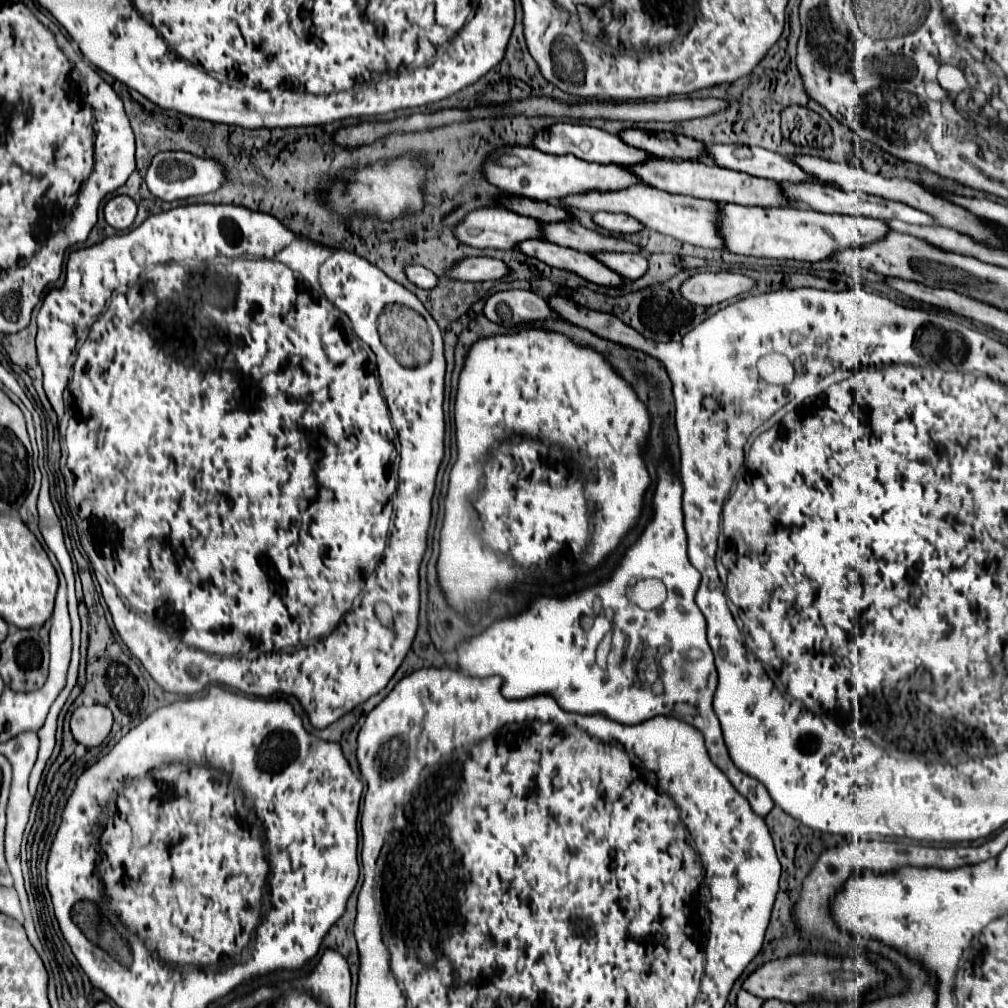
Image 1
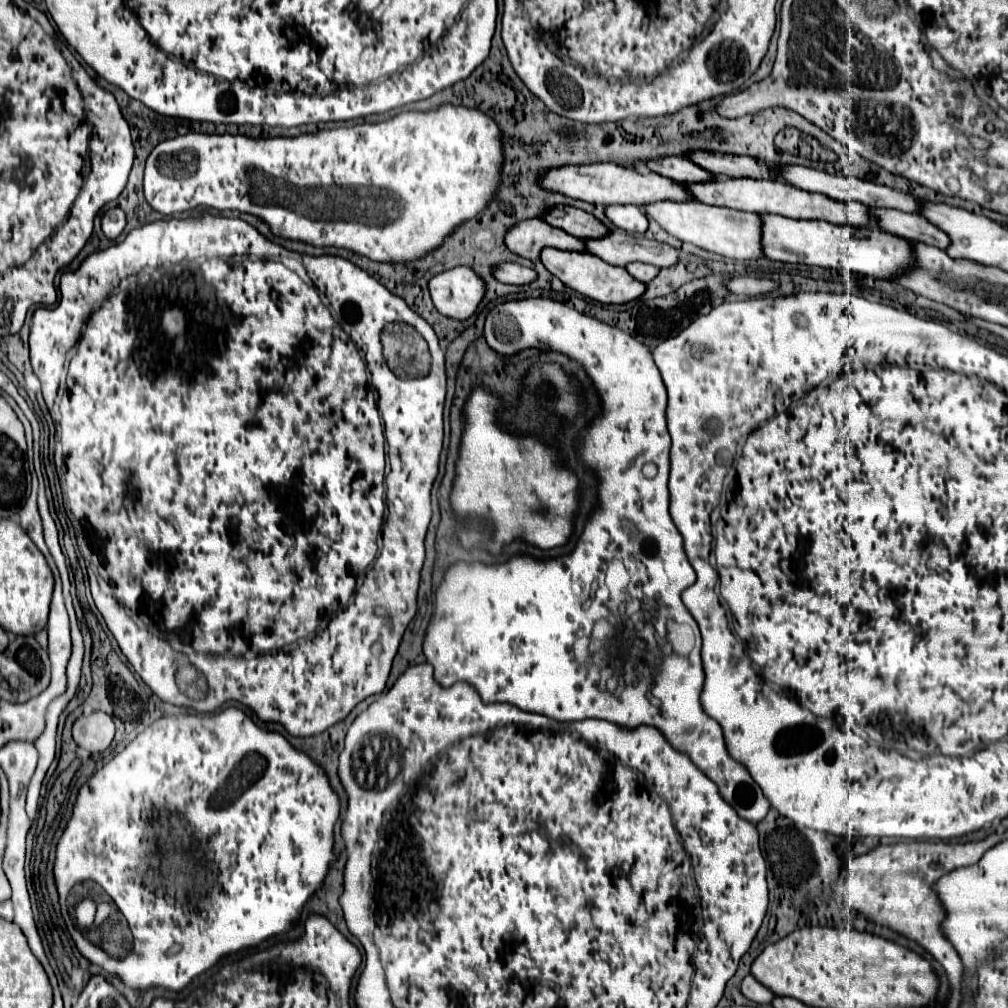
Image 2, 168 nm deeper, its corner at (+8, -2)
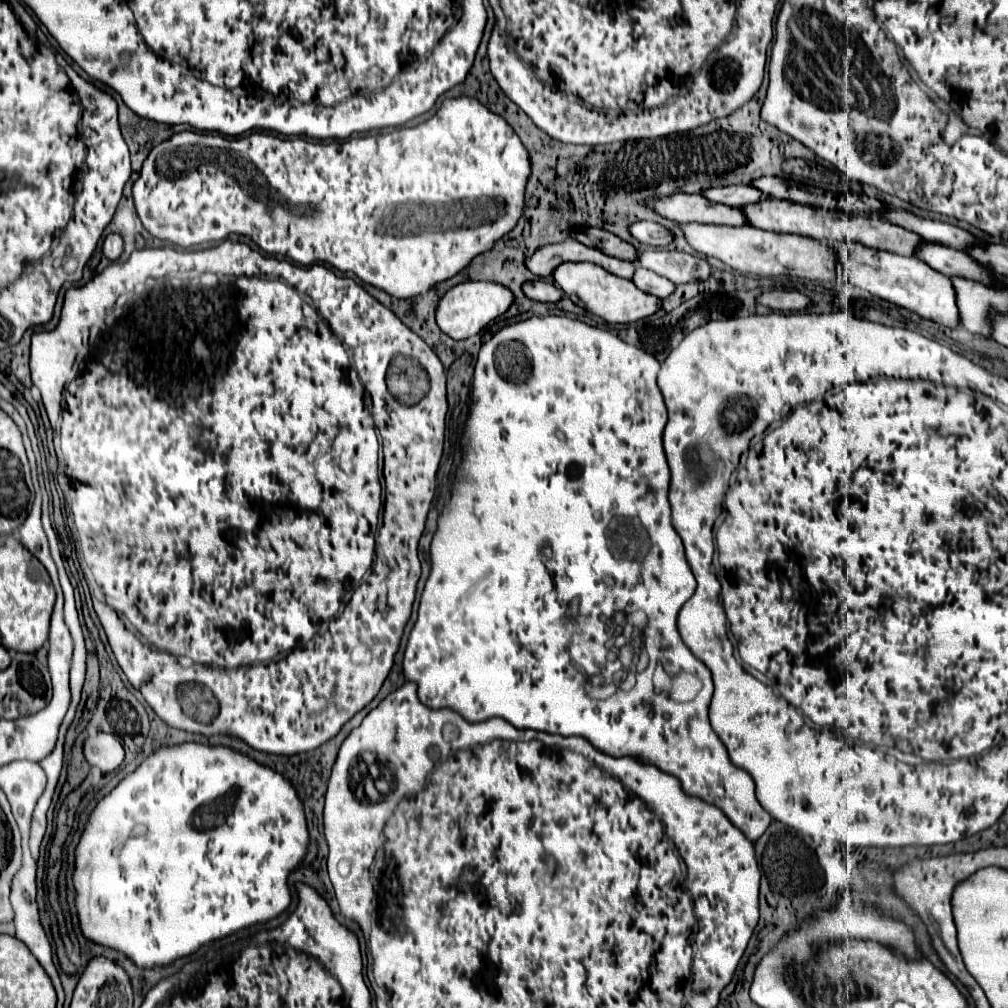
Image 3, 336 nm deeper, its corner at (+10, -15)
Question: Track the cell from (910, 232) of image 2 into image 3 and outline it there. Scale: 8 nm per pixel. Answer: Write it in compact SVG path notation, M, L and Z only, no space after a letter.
M924 242L924 244L920 244L920 252L916 252L916 256L944 276L962 276L962 278L980 280L984 284L998 286L994 276L988 270L984 270L980 264L976 264L966 252L960 252L954 248L944 248L944 244Z

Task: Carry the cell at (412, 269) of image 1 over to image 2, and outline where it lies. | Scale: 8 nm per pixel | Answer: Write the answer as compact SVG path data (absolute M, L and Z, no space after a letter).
M454 267L430 281L434 307L450 319L470 319L486 295L484 279L470 267Z

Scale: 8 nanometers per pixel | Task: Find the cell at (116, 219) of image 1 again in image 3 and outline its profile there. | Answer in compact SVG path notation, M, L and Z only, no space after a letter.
M108 234L108 236L104 238L102 250L104 250L104 254L106 254L110 260L116 260L116 258L122 254L122 236L120 236L120 234Z

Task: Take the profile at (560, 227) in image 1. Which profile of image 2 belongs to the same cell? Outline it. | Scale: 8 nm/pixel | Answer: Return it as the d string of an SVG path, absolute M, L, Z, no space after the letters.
M614 231L602 239L590 239L586 241L586 247L588 253L604 259L606 263L622 267L630 261L644 261L664 269L680 261L680 249L626 231Z

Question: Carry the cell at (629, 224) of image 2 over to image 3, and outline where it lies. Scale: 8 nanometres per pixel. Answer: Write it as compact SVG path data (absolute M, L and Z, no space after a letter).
M634 222L628 226L628 230L642 244L668 246L672 242L672 234L656 222Z

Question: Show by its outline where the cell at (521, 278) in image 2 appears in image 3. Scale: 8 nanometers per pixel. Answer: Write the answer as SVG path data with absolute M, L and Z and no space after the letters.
M532 280L524 284L522 292L530 300L538 300L538 302L558 302L564 296L564 292L554 282L544 282L544 280Z

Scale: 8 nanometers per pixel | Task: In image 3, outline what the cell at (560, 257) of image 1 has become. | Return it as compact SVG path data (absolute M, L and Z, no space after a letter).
M568 262L568 264L560 264L560 268L556 268L556 272L552 274L554 282L562 288L562 292L580 308L588 310L594 316L604 318L610 324L628 324L628 322L636 322L640 318L646 318L650 314L654 314L662 300L656 296L650 296L642 290L638 290L634 286L632 280L624 280L618 278L610 272L604 272L604 268L590 264L590 262Z

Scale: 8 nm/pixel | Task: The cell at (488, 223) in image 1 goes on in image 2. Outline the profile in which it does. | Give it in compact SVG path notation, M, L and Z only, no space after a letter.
M528 219L518 223L518 227L514 227L510 235L506 235L506 245L510 247L510 251L530 259L532 263L540 259L540 251L544 247L586 251L586 243L582 239L548 225L544 219Z

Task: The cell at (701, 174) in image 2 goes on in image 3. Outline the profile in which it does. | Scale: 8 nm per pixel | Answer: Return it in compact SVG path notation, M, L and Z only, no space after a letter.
M740 184L740 186L724 186L724 188L706 188L702 192L702 196L706 196L708 200L716 200L720 204L734 206L734 208L766 198L766 194L762 194L760 190L756 190L752 186L744 186L744 184Z

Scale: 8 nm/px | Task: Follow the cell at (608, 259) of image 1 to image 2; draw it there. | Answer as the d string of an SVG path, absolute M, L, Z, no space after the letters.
M628 263L626 265L626 271L634 277L634 279L638 279L638 281L642 281L642 283L650 283L656 275L658 275L658 267L654 267L654 265L648 265L648 263Z

